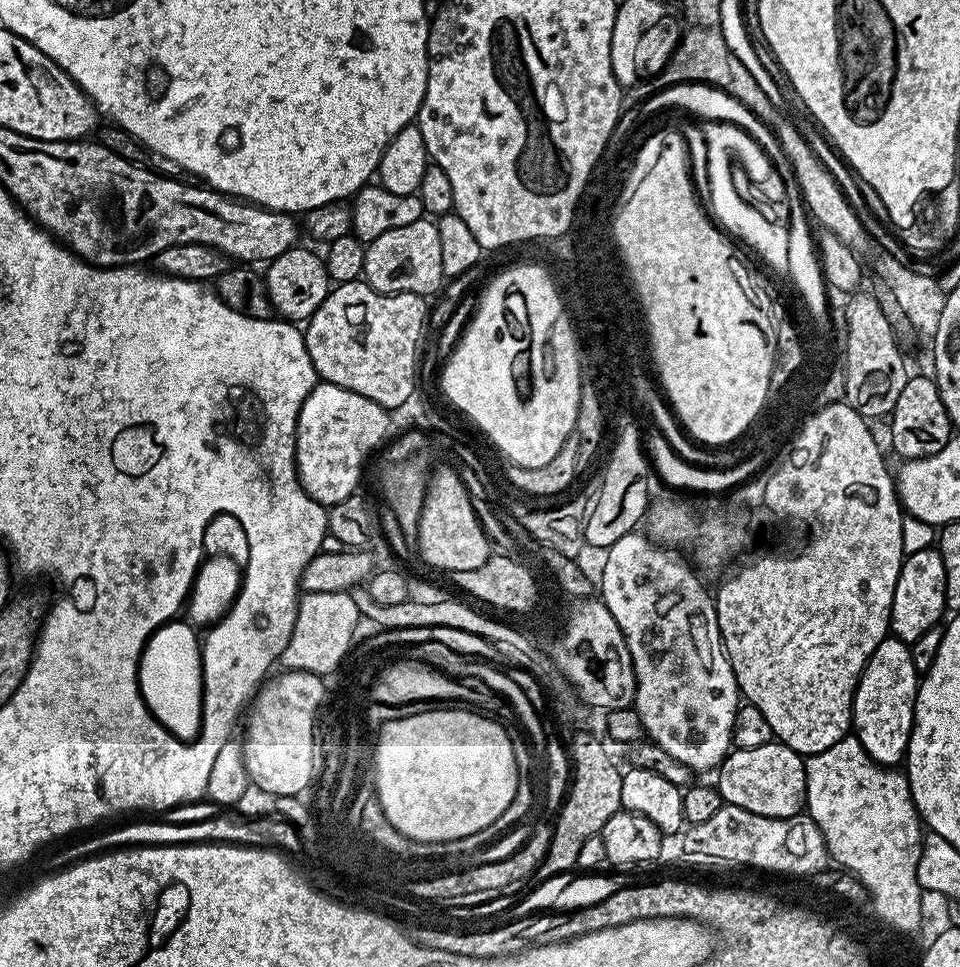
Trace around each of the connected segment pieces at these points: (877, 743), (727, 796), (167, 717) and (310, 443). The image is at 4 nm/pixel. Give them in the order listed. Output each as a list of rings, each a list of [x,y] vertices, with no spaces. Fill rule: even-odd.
[[[885,638],[870,654],[870,658],[864,667],[864,673],[860,675],[860,681],[854,694],[852,703],[852,727],[851,731],[862,742],[866,754],[875,764],[896,766],[905,759],[908,750],[908,739],[912,733],[912,719],[914,718],[914,706],[916,705],[916,690],[918,687],[918,673],[914,666],[914,658],[909,645],[903,640]]]
[[[773,742],[766,746],[754,746],[754,750],[736,748],[724,757],[724,763],[718,769],[720,777],[714,780],[715,787],[720,789],[720,796],[725,804],[733,804],[742,810],[750,810],[750,814],[762,814],[766,818],[785,820],[791,816],[799,816],[806,808],[806,770],[805,757],[790,750],[785,744]]]
[[[181,602],[177,609],[175,609],[169,617],[161,621],[158,627],[152,630],[151,634],[145,639],[145,641],[141,642],[140,652],[136,657],[137,667],[135,672],[135,681],[137,683],[138,694],[148,698],[146,699],[146,710],[149,711],[152,718],[160,721],[160,723],[165,726],[172,726],[172,723],[174,723],[175,720],[184,720],[184,732],[181,731],[178,735],[178,743],[183,747],[194,746],[194,742],[198,742],[198,738],[200,737],[198,729],[202,727],[202,706],[200,706],[200,692],[198,692],[198,654],[196,654],[198,640],[202,640],[200,630],[198,630],[198,604],[183,604],[183,602]],[[152,696],[164,696],[164,701],[154,700]]]
[[[316,383],[302,402],[296,427],[296,479],[312,500],[331,506],[357,495],[368,455],[389,439],[388,416],[389,409],[354,394],[354,390]]]

